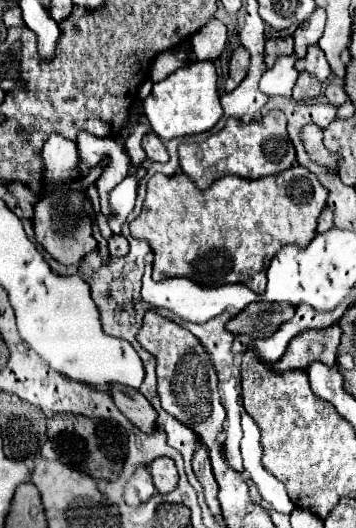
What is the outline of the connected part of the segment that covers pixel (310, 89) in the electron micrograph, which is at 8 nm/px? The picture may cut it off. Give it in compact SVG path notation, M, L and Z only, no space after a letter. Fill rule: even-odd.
M301 73L293 87L293 99L295 101L313 101L319 97L319 93L321 93L321 83L317 81L317 77L313 77L309 73Z

